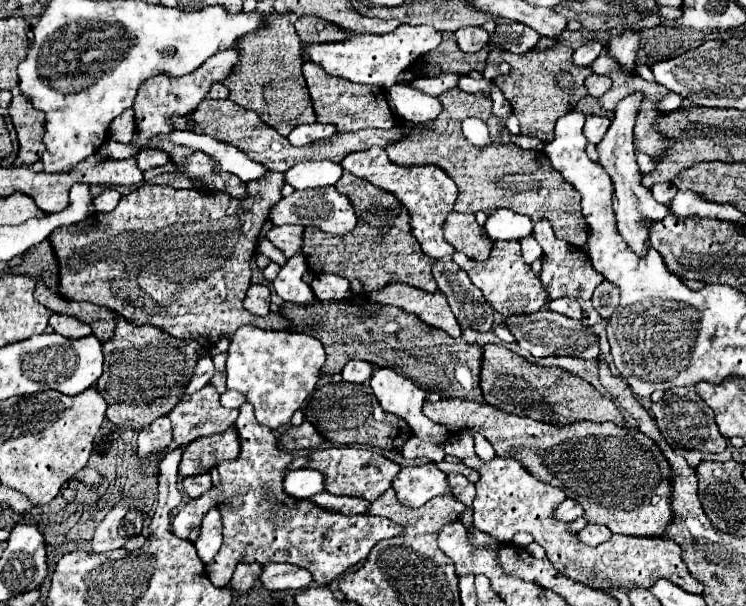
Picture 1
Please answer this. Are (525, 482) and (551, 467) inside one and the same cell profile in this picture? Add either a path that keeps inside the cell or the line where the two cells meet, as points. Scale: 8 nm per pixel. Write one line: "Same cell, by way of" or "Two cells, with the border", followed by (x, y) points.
Two cells, with the border (496, 455), (519, 457), (520, 462), (528, 469), (528, 472), (531, 472), (538, 480), (560, 488), (567, 497)

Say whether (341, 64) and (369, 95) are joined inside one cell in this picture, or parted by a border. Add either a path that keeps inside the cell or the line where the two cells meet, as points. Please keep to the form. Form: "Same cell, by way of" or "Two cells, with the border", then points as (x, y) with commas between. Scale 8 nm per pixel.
Two cells, with the border (309, 61), (319, 64), (332, 76), (339, 76), (358, 84), (371, 84), (387, 89)

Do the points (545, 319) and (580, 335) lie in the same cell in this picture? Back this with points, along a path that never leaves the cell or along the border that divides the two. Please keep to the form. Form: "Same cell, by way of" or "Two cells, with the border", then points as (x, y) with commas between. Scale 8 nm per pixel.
Same cell, by way of (547, 316), (567, 324)

